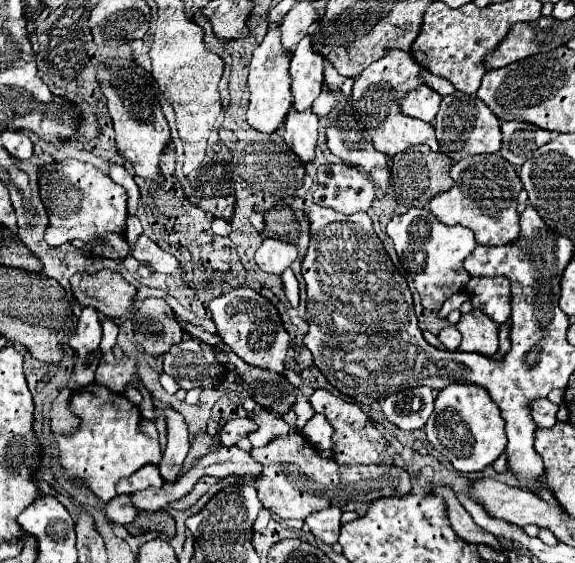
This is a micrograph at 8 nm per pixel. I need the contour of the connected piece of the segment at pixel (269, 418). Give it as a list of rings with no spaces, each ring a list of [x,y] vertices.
[[[261,409],[259,413],[251,413],[251,417],[259,425],[259,429],[249,435],[249,441],[251,441],[253,447],[265,447],[269,441],[283,437],[291,431],[291,427],[271,411]]]

